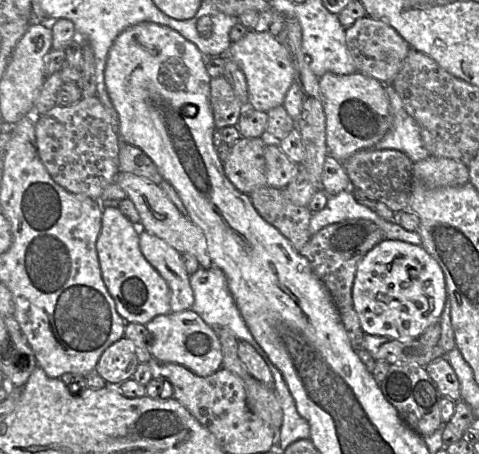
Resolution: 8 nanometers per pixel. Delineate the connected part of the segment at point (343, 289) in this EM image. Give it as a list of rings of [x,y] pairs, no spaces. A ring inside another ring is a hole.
[[[350,219],[323,227],[299,250],[309,260],[313,271],[329,290],[355,352],[363,349],[365,333],[353,306],[354,278],[359,262],[383,240],[383,231],[374,222],[366,219]]]

